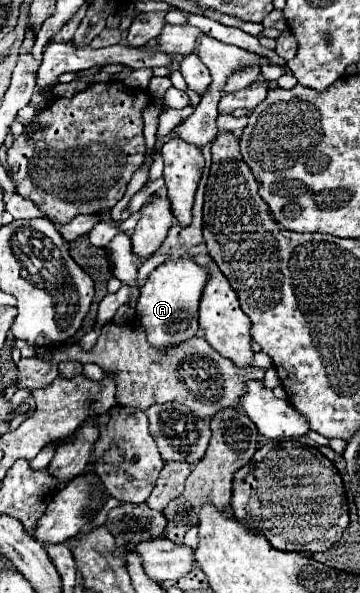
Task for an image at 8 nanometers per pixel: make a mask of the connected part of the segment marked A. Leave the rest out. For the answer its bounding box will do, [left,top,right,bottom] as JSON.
[137,257,209,347]

